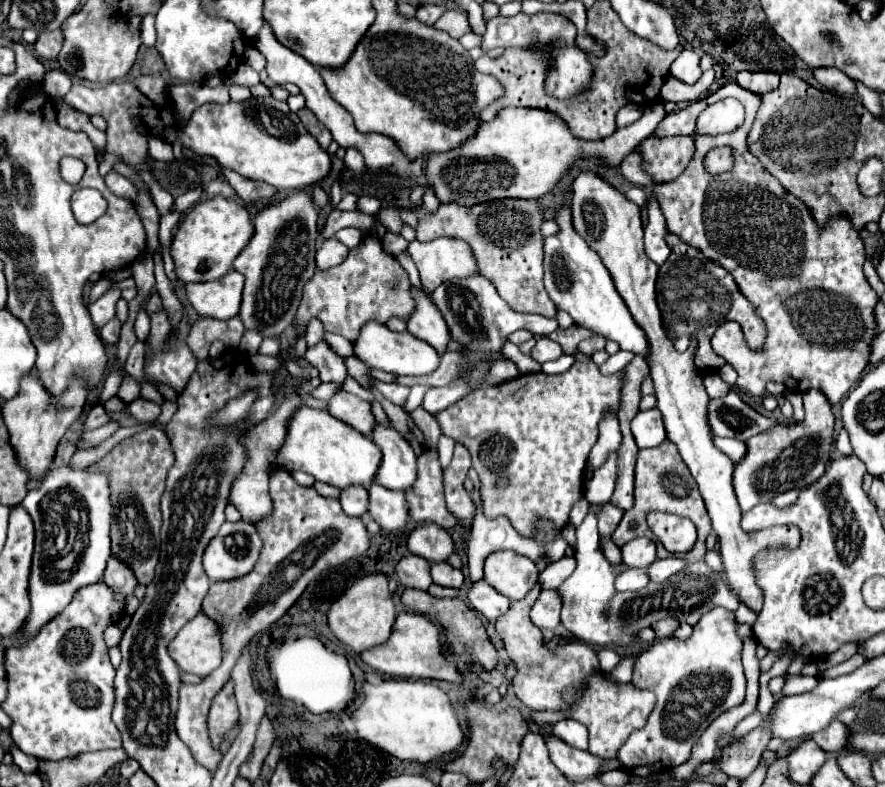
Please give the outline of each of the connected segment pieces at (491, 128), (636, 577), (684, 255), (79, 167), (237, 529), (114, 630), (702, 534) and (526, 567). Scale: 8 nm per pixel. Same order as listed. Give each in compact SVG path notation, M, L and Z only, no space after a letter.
M662 102L646 106L640 120L618 128L612 136L586 142L576 138L558 114L540 108L504 108L496 120L484 122L476 138L448 154L432 154L428 158L426 182L434 188L440 202L458 202L474 206L482 202L524 198L536 200L548 194L578 160L598 158L610 168L618 168L628 152L632 152L644 138L654 134L654 128L666 116Z
M630 568L624 574L618 576L616 580L616 592L626 592L626 590L640 590L648 584L648 574L646 570L636 570Z
M668 232L666 242L672 248L672 254L670 254L668 262L660 266L660 274L658 274L658 282L656 282L658 306L666 316L678 316L678 314L686 316L688 314L688 318L696 318L696 322L700 322L700 326L696 330L696 340L698 340L696 366L700 370L704 370L704 368L720 368L726 364L726 360L716 356L716 352L710 346L712 334L724 320L738 322L748 345L752 346L754 350L760 348L764 344L764 330L766 330L764 322L756 316L752 304L742 296L734 278L732 276L726 278L728 270L724 270L722 266L718 266L712 260L706 260L706 256L700 254L700 250L696 250L694 246L688 246L676 234Z
M68 156L68 158L62 158L62 162L60 162L60 172L62 172L62 178L64 178L66 182L78 184L78 182L82 180L84 172L86 172L86 164L84 164L82 160L78 160L78 158Z
M238 520L238 522L224 522L218 536L208 544L204 552L204 570L212 582L224 582L224 580L236 580L242 578L252 570L256 564L256 558L262 550L262 538L258 536L258 530L254 524Z
M115 625L108 627L104 631L104 640L109 648L118 646L122 640L122 637L123 631L121 631Z
M670 440L664 442L664 444L658 446L658 448L640 450L638 462L636 462L634 506L624 512L620 524L618 524L616 532L614 532L616 544L618 544L618 546L624 546L628 540L634 538L634 530L630 530L630 522L632 522L632 520L634 520L638 526L642 526L644 530L648 530L648 526L646 526L646 514L650 514L650 512L672 512L672 514L690 518L690 520L696 524L696 528L698 528L698 542L696 542L696 546L694 546L690 552L680 554L680 556L682 556L686 562L696 562L696 560L702 560L702 558L704 558L704 554L706 554L706 538L708 538L708 534L712 532L710 518L708 518L704 500L700 498L696 480L692 478L688 466L686 466L684 460L680 458L680 454L678 454L678 450L676 450L676 444L670 442Z
M512 550L492 552L486 558L484 580L510 600L520 600L538 584L540 566Z

